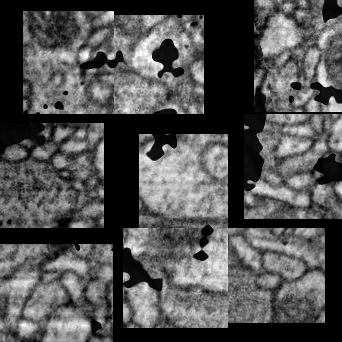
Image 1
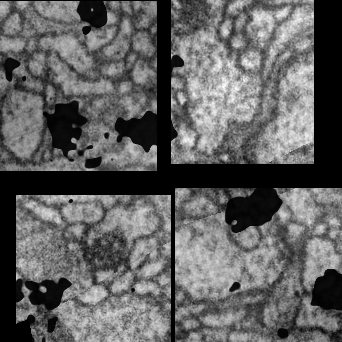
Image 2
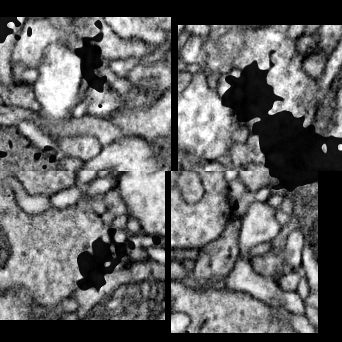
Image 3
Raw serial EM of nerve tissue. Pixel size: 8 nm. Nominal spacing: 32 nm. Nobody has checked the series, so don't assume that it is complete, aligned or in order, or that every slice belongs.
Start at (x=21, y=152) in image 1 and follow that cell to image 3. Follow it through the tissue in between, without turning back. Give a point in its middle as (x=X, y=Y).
(x=33, y=205)

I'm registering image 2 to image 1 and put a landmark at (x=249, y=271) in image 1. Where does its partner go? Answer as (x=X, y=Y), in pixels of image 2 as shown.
(x=51, y=229)

